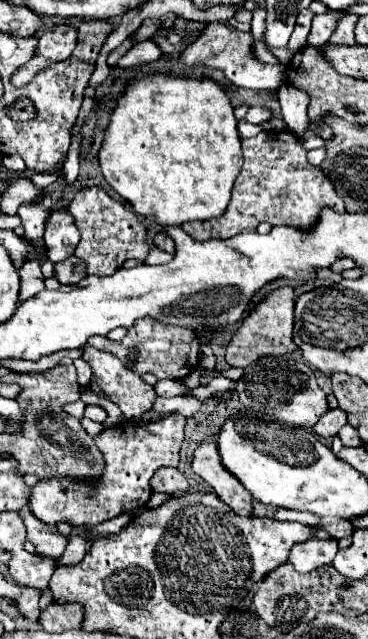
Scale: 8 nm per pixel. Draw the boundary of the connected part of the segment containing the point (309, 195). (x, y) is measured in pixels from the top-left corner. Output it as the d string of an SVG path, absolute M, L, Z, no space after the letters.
M262 131L252 139L242 141L244 165L234 181L232 199L220 217L208 221L188 221L182 225L184 233L192 239L228 239L242 231L254 231L258 223L268 221L270 225L292 225L308 229L320 215L320 209L330 207L344 213L344 201L336 193L330 177L308 163L306 149L302 149L298 137L290 131Z

